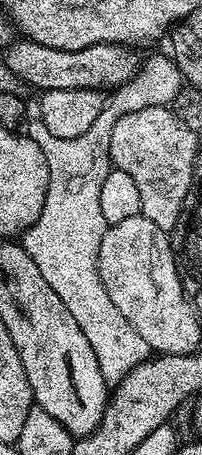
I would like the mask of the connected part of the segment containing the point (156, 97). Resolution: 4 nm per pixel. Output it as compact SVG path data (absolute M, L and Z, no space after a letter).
M166 54L152 56L141 63L139 71L122 87L115 89L92 126L72 139L56 138L39 118L27 121L26 134L37 142L46 157L48 182L44 187L39 218L22 236L24 249L34 264L61 299L74 322L86 335L91 350L98 360L103 380L110 388L151 357L148 342L126 321L114 302L110 301L97 270L98 252L108 225L99 205L102 185L111 172L109 158L110 135L115 123L124 114L144 110L149 106L171 105L183 87L177 66Z

